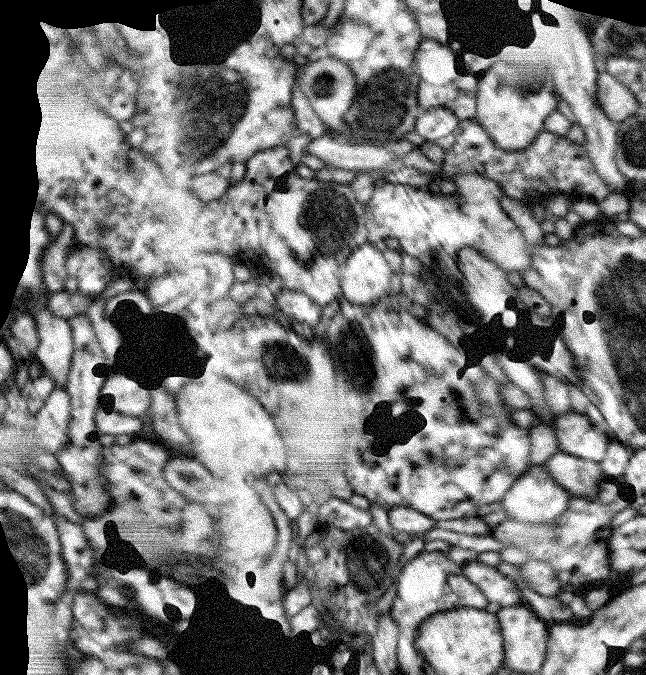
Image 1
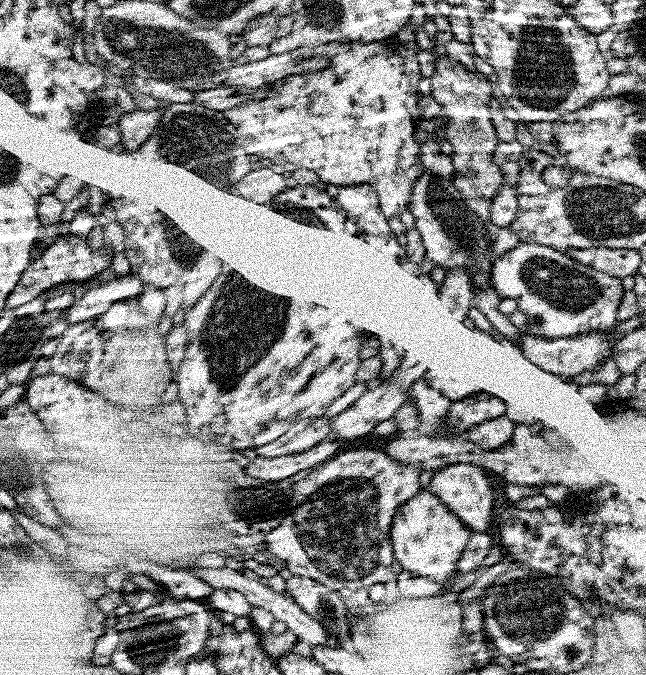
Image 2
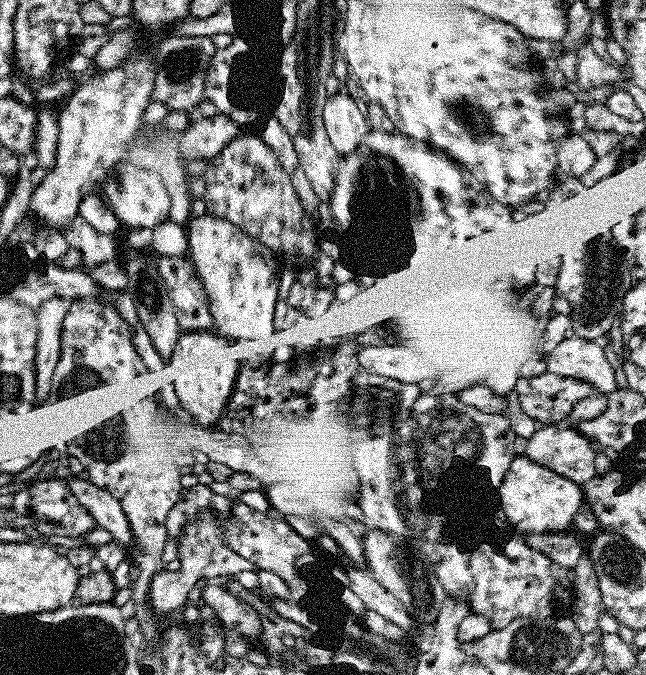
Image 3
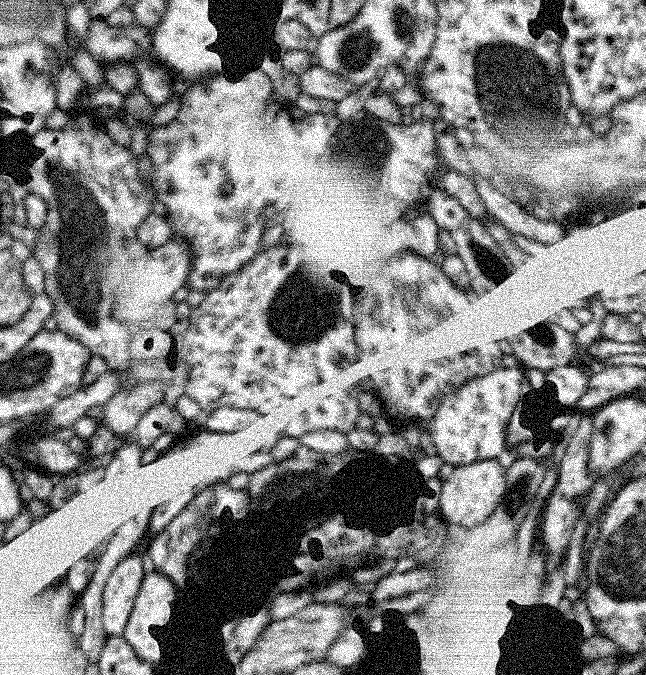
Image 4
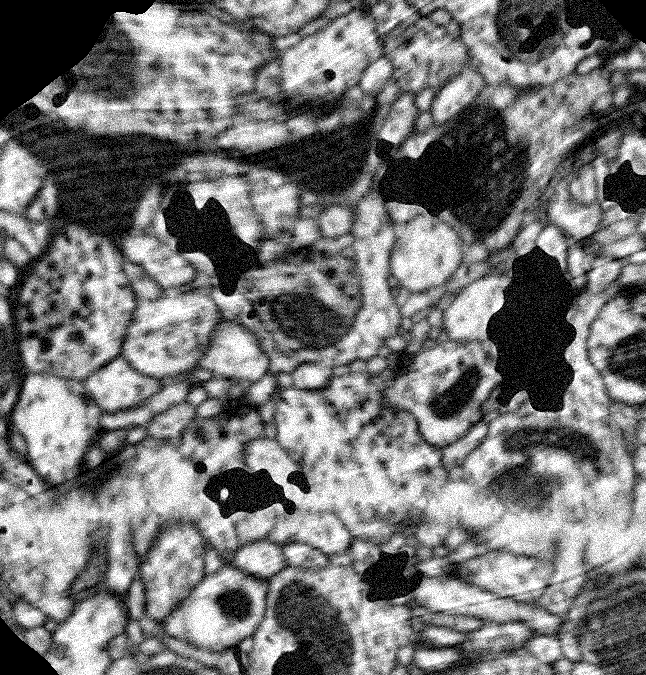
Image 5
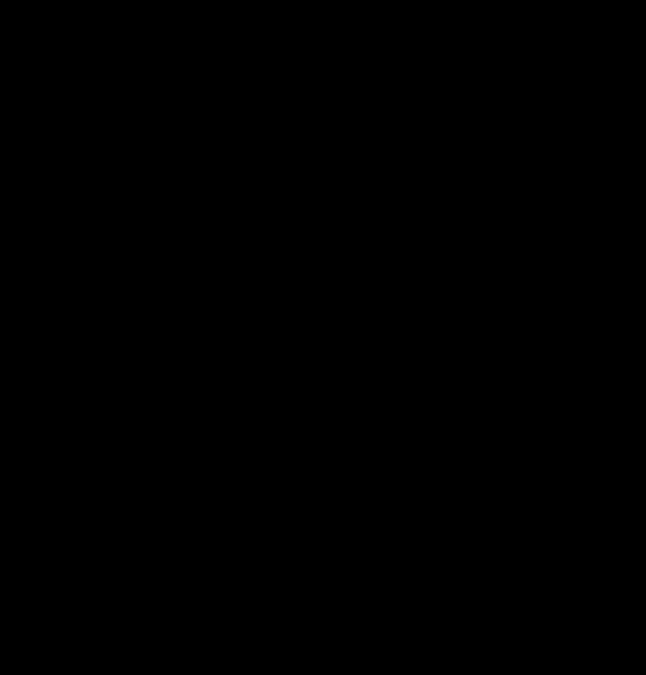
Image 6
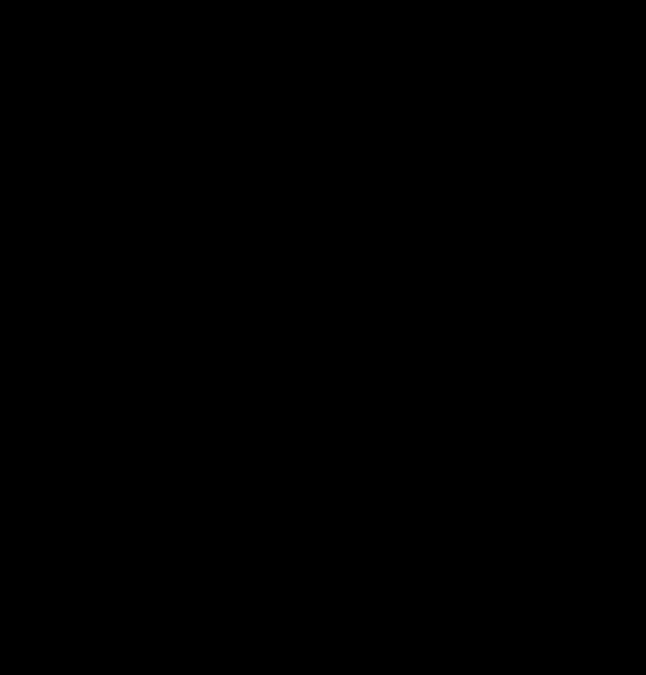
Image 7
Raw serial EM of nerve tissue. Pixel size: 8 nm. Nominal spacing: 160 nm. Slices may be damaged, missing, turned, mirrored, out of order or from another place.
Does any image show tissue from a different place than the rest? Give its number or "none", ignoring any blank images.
none

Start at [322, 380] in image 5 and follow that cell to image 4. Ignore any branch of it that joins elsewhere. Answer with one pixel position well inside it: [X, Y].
[228, 419]

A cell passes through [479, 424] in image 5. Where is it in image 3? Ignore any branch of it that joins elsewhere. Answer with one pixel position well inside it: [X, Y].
[205, 140]

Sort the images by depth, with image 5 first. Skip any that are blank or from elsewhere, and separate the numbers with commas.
5, 1, 4, 2, 3

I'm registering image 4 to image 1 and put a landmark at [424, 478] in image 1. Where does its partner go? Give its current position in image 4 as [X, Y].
[252, 380]

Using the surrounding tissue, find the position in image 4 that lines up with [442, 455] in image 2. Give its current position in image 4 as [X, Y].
[134, 550]

